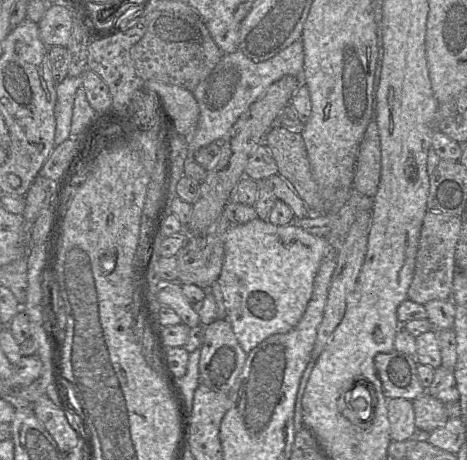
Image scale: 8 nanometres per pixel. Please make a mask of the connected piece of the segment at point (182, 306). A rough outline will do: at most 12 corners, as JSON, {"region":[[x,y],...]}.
{"region":[[161,279],[157,298],[190,328],[199,314],[183,294],[180,282]]}

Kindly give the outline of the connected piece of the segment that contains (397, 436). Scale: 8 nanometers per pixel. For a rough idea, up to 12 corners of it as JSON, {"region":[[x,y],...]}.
{"region":[[391,398],[391,440],[409,439],[416,429],[413,401]]}

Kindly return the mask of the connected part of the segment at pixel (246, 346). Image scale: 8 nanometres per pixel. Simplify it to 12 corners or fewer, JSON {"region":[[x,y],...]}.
{"region":[[231,224],[217,282],[248,353],[299,323],[329,241]]}

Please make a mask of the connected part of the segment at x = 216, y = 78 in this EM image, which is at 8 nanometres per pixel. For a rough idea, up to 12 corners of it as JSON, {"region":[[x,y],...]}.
{"region":[[302,39],[264,62],[223,54],[192,92],[189,155],[226,138],[286,75],[305,85]]}

